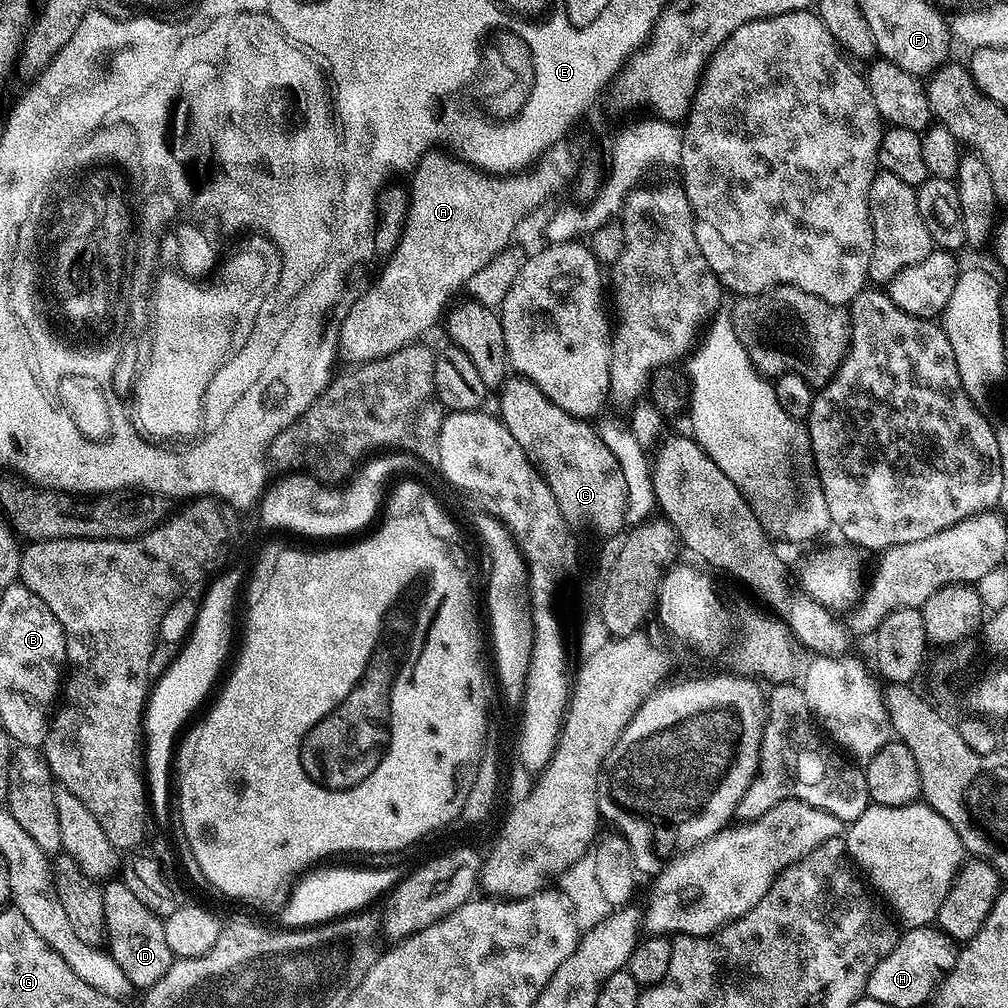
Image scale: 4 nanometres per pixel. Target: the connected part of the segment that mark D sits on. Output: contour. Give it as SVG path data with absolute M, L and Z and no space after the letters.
M122 882L103 885L103 909L105 910L106 950L118 962L122 974L132 983L133 989L147 990L170 970L174 959L170 945L166 943L166 930L161 917L155 916L138 899L130 886Z

